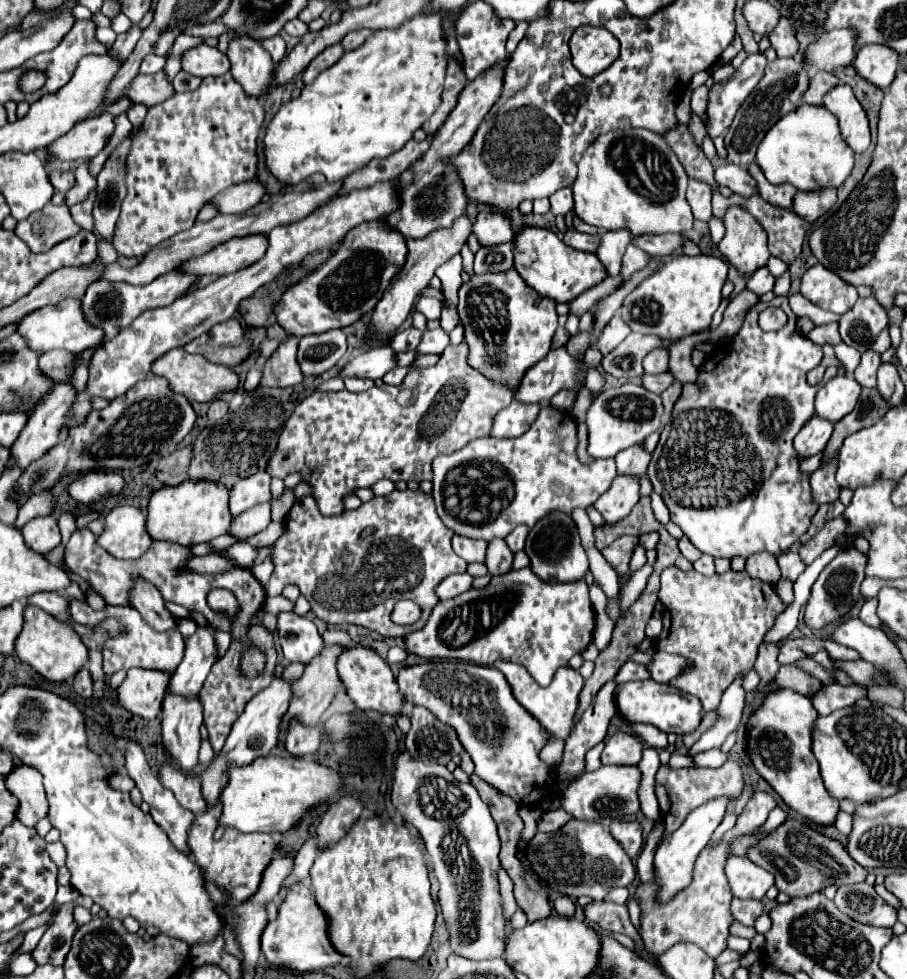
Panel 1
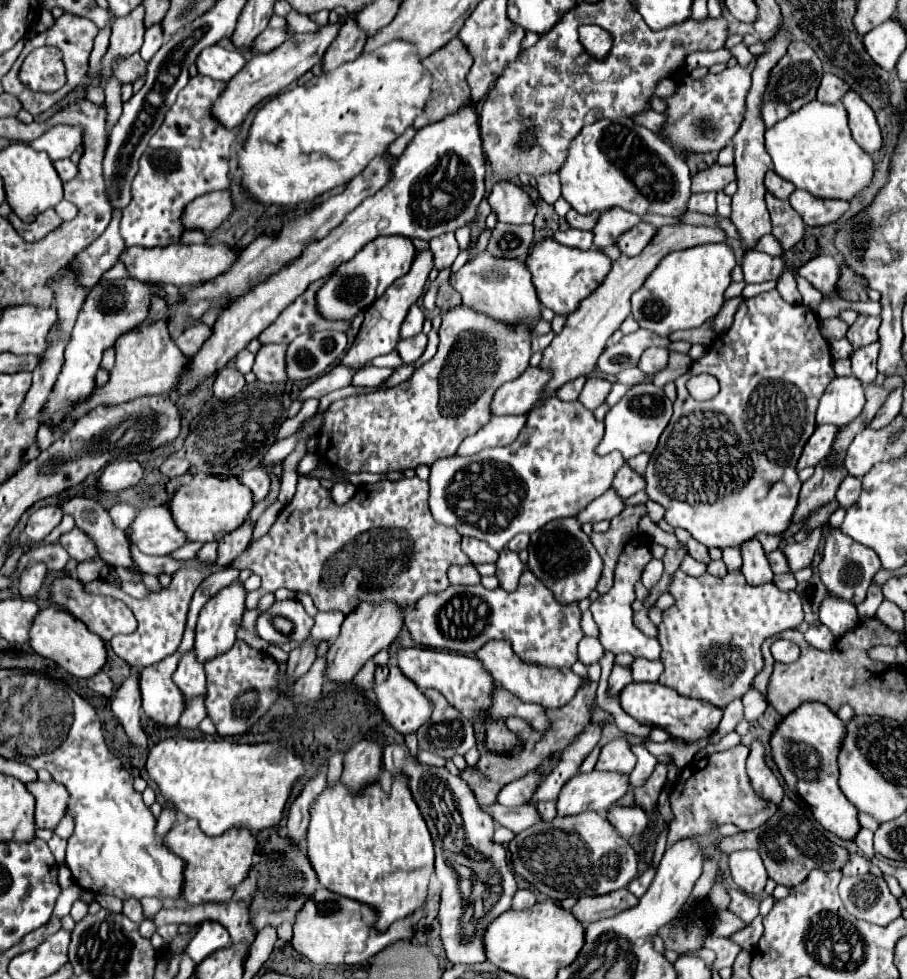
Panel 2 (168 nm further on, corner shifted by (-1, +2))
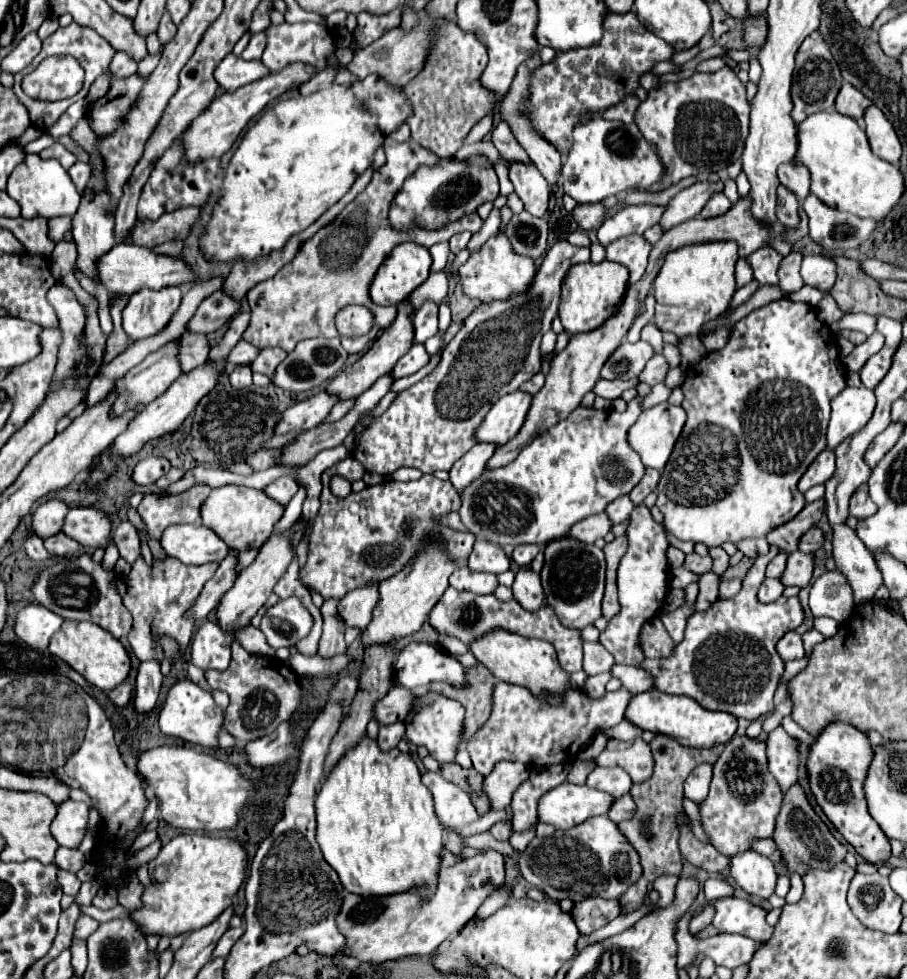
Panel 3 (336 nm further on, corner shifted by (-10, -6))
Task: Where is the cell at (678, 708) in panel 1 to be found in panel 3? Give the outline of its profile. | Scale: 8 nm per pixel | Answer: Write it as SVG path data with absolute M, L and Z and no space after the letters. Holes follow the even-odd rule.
M656 688L632 696L624 718L630 720L640 730L650 730L654 734L666 734L676 740L686 740L686 746L692 748L712 748L716 744L726 744L736 734L738 728L736 716L728 712L712 712L702 708L696 700L690 700L688 696L662 694Z

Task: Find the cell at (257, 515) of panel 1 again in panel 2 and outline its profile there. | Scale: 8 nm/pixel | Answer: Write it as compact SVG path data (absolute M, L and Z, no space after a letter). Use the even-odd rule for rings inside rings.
M251 518L245 520L245 524L233 532L229 532L221 542L219 542L219 556L217 556L217 564L225 566L231 560L235 560L251 542L253 536L253 528L255 524L251 522Z

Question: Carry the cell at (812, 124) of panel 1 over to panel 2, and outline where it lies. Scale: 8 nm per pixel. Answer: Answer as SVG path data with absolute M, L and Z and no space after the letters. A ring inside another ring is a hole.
M809 102L801 110L791 112L765 132L765 148L773 162L777 176L793 182L817 198L849 200L861 192L873 176L873 160L851 138L847 126L847 112L841 104Z

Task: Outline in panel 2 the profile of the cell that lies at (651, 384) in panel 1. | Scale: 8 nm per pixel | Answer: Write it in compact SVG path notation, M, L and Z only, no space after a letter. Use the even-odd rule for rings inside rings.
M629 368L625 372L619 372L617 378L619 378L621 384L629 384L631 386L631 384L643 384L647 380L647 374L641 372L639 368Z

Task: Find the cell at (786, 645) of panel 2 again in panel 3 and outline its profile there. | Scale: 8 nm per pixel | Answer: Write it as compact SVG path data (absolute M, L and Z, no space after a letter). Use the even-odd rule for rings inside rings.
M786 632L786 636L782 636L782 640L778 642L778 654L782 656L784 662L788 660L798 660L804 658L804 646L802 646L802 636L796 632Z

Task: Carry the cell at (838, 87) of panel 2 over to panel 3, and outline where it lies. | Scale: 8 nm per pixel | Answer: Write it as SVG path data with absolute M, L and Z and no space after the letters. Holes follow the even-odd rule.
M844 84L844 86L840 88L840 92L838 92L838 98L836 98L836 110L838 110L840 114L846 114L846 116L854 118L854 120L862 120L866 108L868 108L870 104L872 104L872 102L870 102L866 96L862 96L862 92L858 92L858 90L856 90L854 86L850 86L850 84Z

